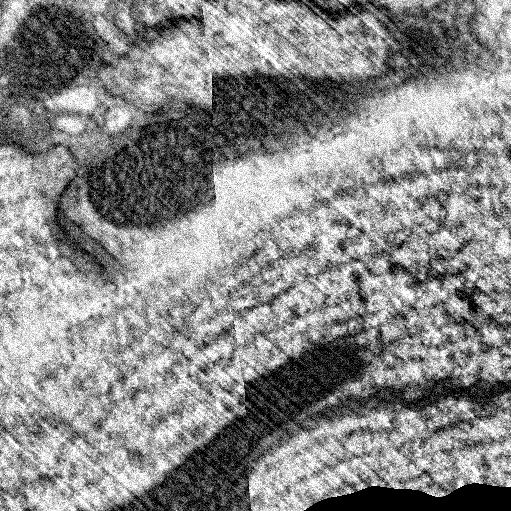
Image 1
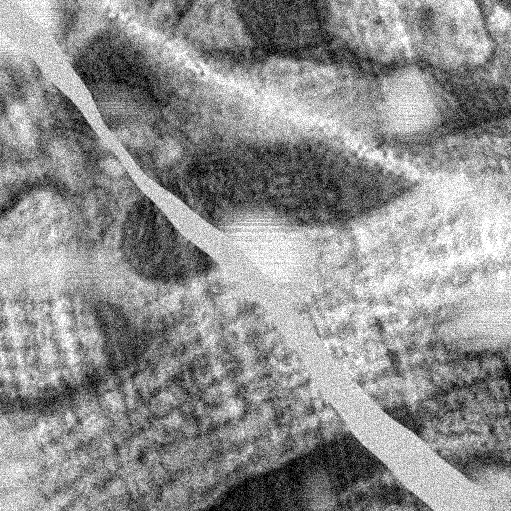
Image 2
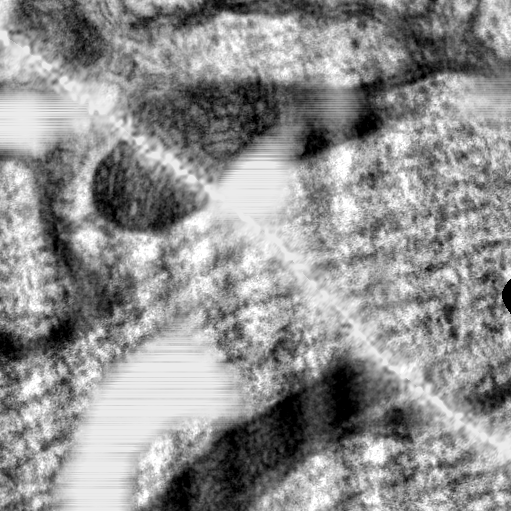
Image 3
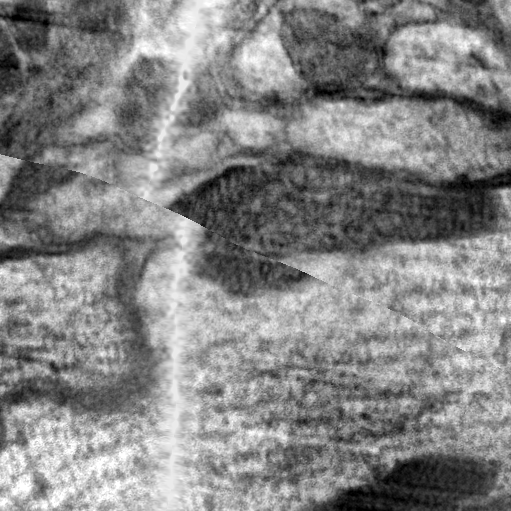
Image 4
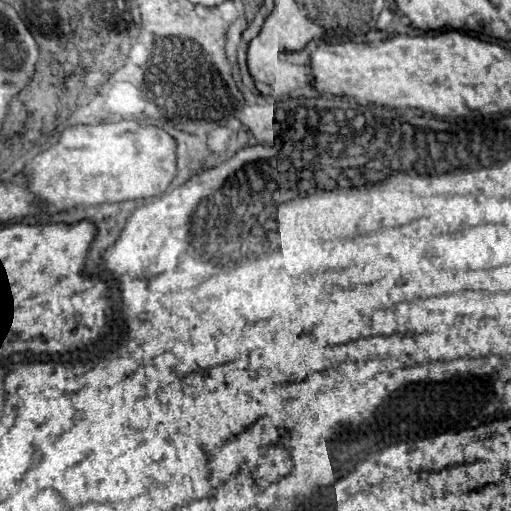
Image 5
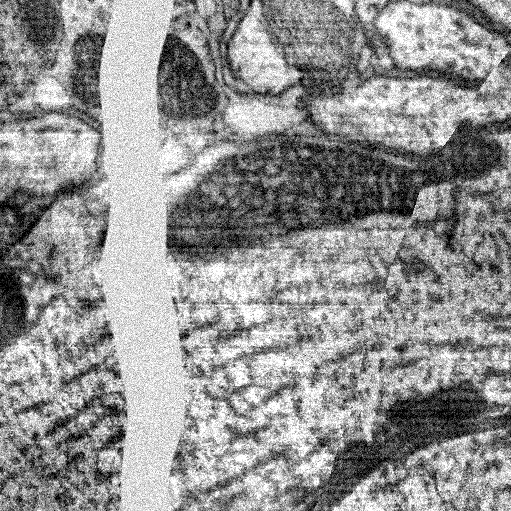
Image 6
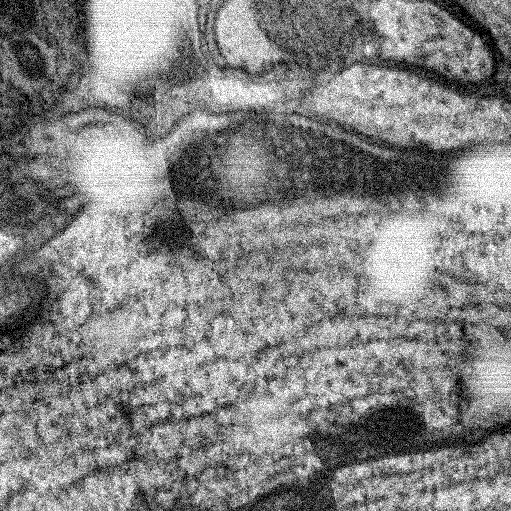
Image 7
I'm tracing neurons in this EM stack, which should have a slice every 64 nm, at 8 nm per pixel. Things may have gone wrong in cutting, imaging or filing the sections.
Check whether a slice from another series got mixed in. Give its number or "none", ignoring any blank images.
none

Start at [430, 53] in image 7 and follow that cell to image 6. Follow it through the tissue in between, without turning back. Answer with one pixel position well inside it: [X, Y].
[435, 37]

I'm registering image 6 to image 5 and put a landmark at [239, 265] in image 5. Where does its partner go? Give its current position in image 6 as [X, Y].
[209, 263]

